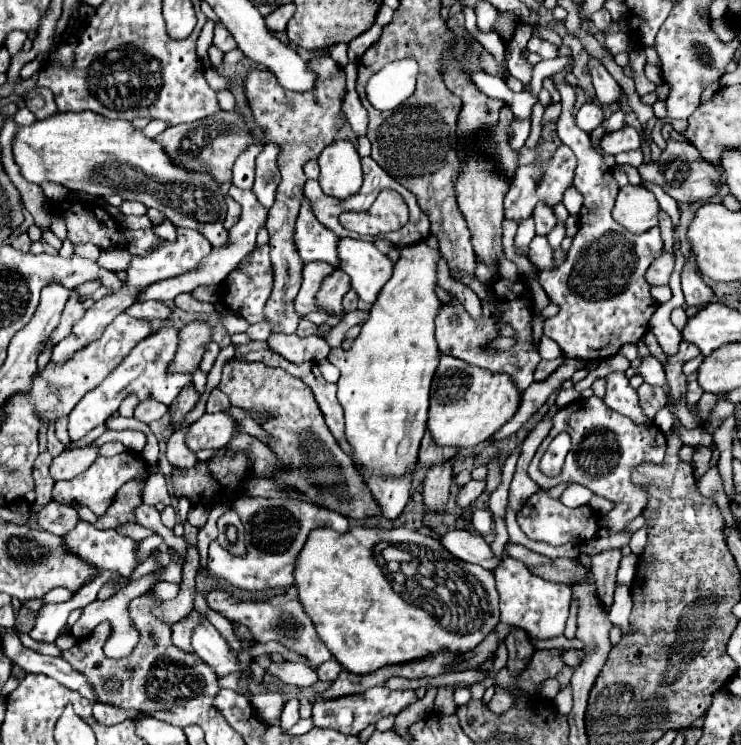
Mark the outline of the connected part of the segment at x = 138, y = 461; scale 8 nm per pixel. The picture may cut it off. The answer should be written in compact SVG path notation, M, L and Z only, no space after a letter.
M127 452L127 454L119 454L119 456L113 456L113 458L103 458L99 456L83 474L79 474L77 478L69 480L69 482L57 482L55 488L53 488L53 498L61 504L71 504L71 500L77 500L79 504L91 508L93 514L97 516L103 516L107 512L107 508L113 504L115 496L117 496L117 490L129 482L129 480L145 480L149 478L149 466L147 462L137 454L137 452Z

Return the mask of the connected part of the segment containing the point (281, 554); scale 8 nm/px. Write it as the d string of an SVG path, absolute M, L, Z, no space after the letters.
M237 498L235 510L245 526L247 552L243 556L235 556L223 550L217 542L211 542L207 568L213 576L219 576L247 592L261 592L267 588L291 588L295 562L307 540L309 530L325 526L333 528L335 532L347 532L349 528L349 520L345 516L299 498Z

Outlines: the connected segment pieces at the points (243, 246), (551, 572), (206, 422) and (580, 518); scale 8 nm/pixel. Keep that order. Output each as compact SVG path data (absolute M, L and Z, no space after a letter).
M231 186L229 190L229 196L233 200L237 200L241 206L243 206L243 212L241 212L241 218L239 222L229 230L229 242L221 248L213 248L211 254L201 260L201 264L195 268L195 270L189 270L181 276L175 276L175 278L167 278L167 280L159 280L155 284L151 284L149 288L145 288L145 292L139 292L137 300L159 300L159 302L167 302L167 300L173 300L177 294L183 294L183 292L193 292L195 288L199 286L211 286L211 284L221 284L239 264L241 260L255 248L257 232L259 228L265 224L264 207L259 204L256 196L251 190L239 190L235 186Z
M507 544L507 550L509 550L509 556L521 560L533 574L553 582L573 584L573 580L581 580L587 574L587 568L579 566L577 560L571 560L571 558L547 558L527 550L521 544Z
M205 414L201 420L189 426L185 444L191 452L199 452L203 448L213 448L219 450L223 448L229 438L237 436L235 432L235 422L227 414Z
M539 490L537 494L533 494L527 500L527 504L517 512L517 524L521 526L525 536L529 536L531 540L541 540L541 542L547 542L553 546L561 546L561 544L581 546L587 540L591 540L599 530L599 520L589 506L567 508L561 504L561 500L549 498L549 494L545 490Z

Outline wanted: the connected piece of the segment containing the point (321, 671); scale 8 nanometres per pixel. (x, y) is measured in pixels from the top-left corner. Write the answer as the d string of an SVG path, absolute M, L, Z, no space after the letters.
M333 658L329 662L325 662L325 664L321 664L321 668L317 668L319 680L327 680L327 682L333 682L339 676L339 672L341 672L341 666Z

